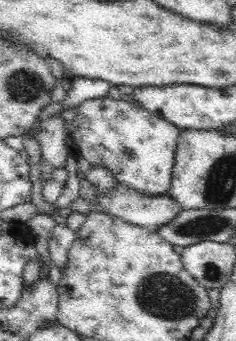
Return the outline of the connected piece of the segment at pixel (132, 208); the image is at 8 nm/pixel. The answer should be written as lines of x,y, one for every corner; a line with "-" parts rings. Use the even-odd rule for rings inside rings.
119,181
115,184
115,188
111,188
111,190
107,190
107,192
96,190
95,188
94,199
93,203
105,209
105,213
117,216
129,224
135,224
139,227
148,227
152,230
155,230
157,226
167,224
169,220
173,220
177,214
182,212
181,206
173,200
173,197
169,197
168,195
147,195
134,191
133,188
129,188
128,185

